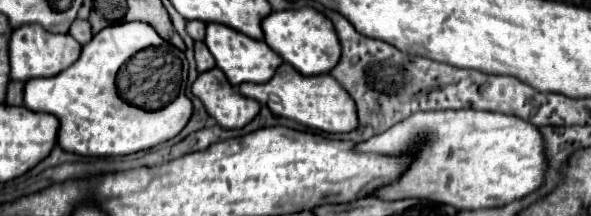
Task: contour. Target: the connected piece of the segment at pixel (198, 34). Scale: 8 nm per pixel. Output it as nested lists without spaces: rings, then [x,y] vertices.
[[[192,20],[192,22],[186,22],[186,32],[192,40],[202,40],[204,38],[204,28],[206,24],[200,22],[200,20]]]

